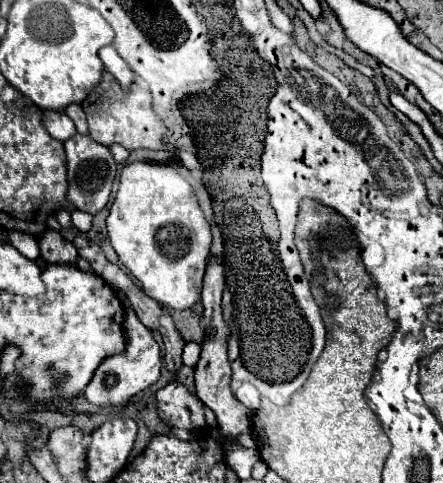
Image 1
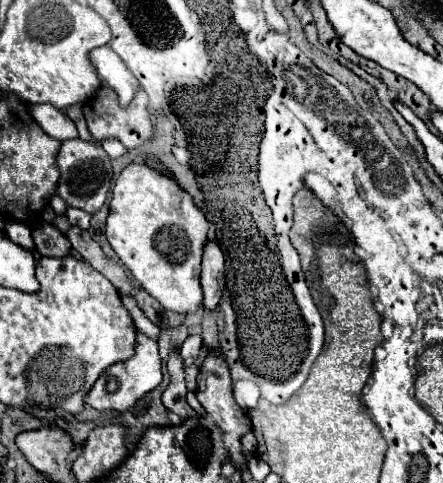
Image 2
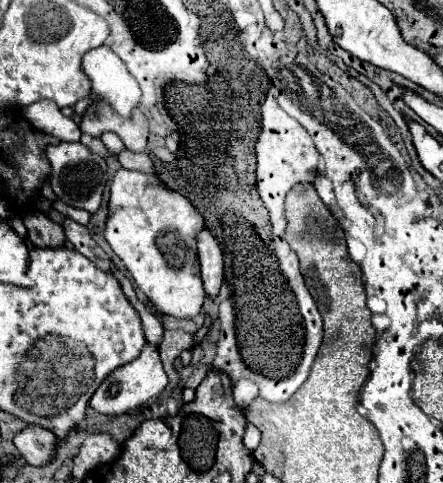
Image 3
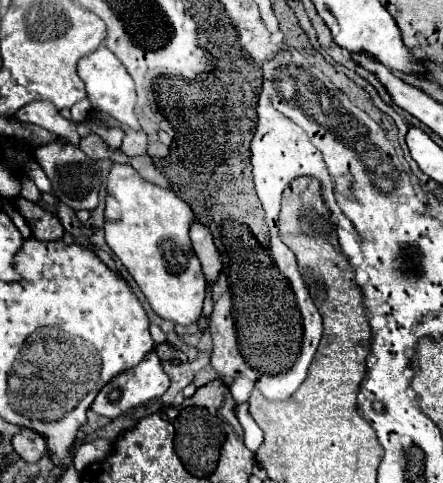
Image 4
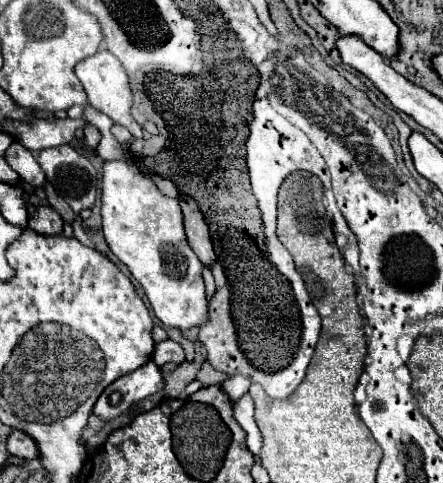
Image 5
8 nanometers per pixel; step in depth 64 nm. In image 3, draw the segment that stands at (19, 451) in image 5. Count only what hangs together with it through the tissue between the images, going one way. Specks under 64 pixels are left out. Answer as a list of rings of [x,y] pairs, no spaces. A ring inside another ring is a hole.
[[[28,426],[14,436],[22,458],[32,466],[46,466],[56,456],[58,438],[44,426]]]

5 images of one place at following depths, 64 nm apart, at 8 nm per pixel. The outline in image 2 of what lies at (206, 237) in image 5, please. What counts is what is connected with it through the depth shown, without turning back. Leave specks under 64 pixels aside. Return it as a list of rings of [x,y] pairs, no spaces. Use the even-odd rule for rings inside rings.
[[[208,242],[202,256],[202,290],[204,290],[204,308],[214,310],[220,302],[224,290],[224,254],[222,250]]]

